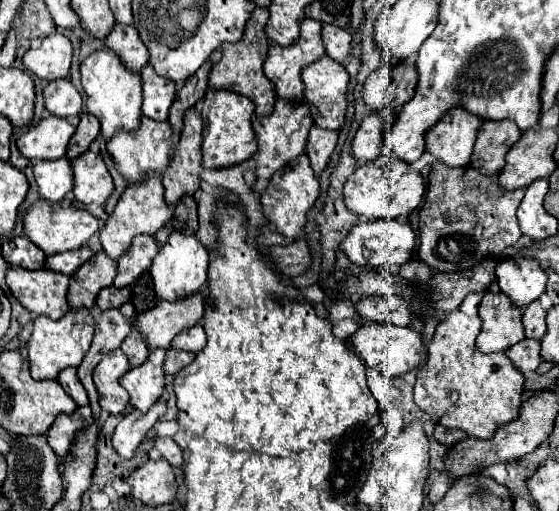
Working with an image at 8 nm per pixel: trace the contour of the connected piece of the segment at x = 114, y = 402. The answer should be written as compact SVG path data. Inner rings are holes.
M115 349L103 357L103 361L93 371L93 381L99 393L99 405L103 413L121 415L129 405L127 391L119 385L123 373L131 369L127 355L121 349Z

